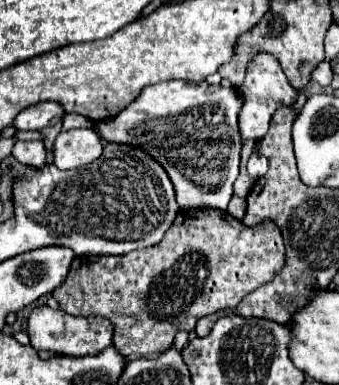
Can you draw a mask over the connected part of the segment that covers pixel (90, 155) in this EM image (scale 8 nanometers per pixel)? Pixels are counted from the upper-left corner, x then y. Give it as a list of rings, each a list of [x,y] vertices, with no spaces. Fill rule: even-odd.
[[[93,129],[61,131],[53,143],[55,165],[59,169],[77,169],[95,161],[103,151],[103,141]]]

